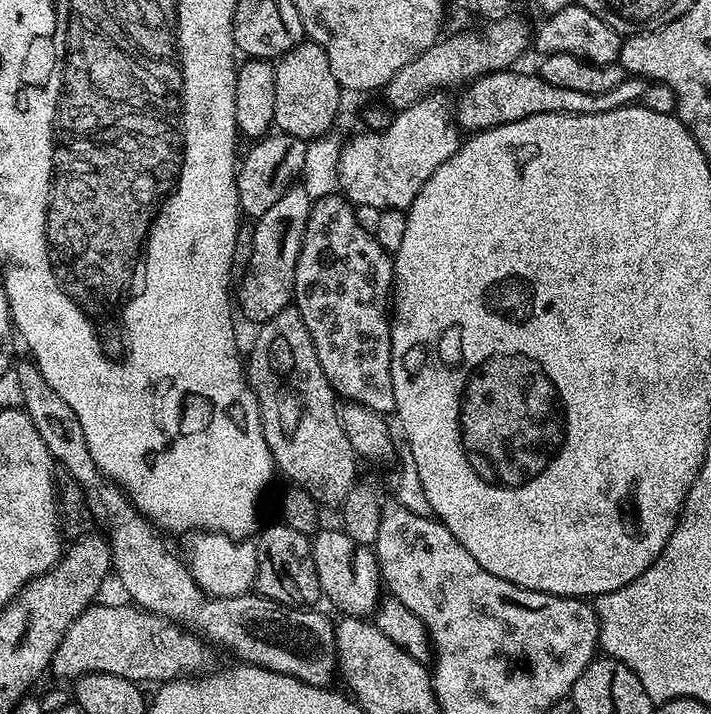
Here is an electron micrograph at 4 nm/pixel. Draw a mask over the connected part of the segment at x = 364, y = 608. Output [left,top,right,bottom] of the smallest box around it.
[311,527,382,617]

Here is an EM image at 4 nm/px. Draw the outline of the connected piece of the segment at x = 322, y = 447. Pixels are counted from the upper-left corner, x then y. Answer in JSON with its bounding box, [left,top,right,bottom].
[246,306,357,506]

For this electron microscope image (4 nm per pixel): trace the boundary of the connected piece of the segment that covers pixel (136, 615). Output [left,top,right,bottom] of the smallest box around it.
[50,604,213,682]

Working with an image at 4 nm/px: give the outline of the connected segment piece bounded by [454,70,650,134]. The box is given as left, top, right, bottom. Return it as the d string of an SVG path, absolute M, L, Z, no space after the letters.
M516 70L502 72L489 72L479 78L473 79L470 86L454 104L457 125L465 133L475 134L485 132L487 128L497 128L510 122L518 122L527 116L542 114L543 112L561 112L571 116L582 114L606 114L610 110L618 110L635 105L644 96L644 91L650 87L647 79L631 74L625 75L618 86L610 86L598 94L582 94L582 90L570 90L570 86L551 84L546 82L539 74L527 76L526 73L516 73Z

